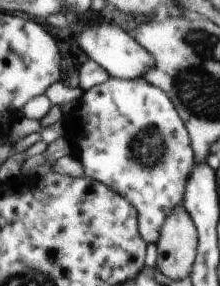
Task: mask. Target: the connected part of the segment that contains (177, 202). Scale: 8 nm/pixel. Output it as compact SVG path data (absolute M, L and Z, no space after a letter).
M110 76L105 84L84 91L71 112L63 113L62 117L66 136L82 161L85 176L102 182L133 203L140 215L142 237L156 244L171 210L183 204L186 184L196 164L189 133L166 91L147 82L145 77L123 80Z

